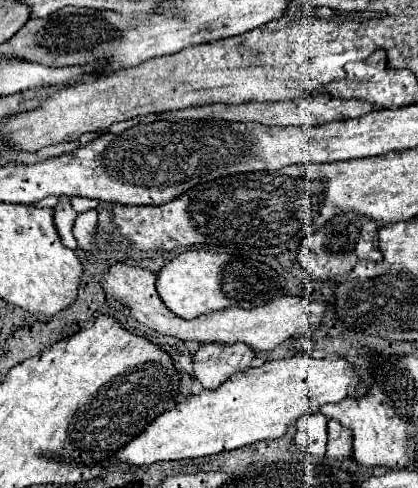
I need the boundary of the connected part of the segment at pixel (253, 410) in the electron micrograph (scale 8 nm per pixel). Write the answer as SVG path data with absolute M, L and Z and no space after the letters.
M295 355L291 359L281 361L265 361L259 367L249 367L241 373L231 375L225 383L221 383L217 389L201 391L199 395L189 395L187 401L177 403L173 409L163 411L163 415L157 415L147 429L131 439L125 447L121 447L117 453L113 453L113 459L119 463L129 463L135 467L151 465L157 461L179 461L179 459L197 459L207 455L217 455L223 451L239 449L263 439L279 439L285 435L287 427L295 423L299 415L319 411L327 403L339 403L343 401L355 387L359 379L351 365L347 365L345 359L315 359L305 355Z

